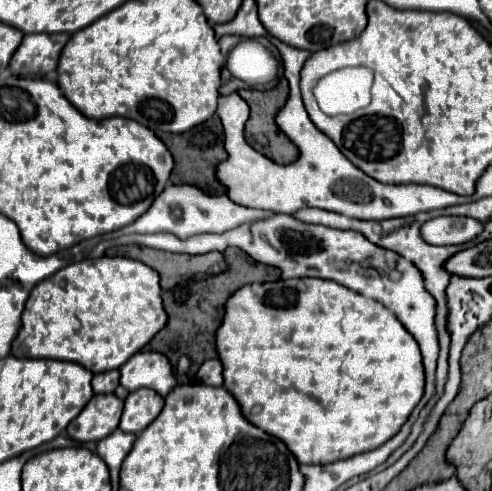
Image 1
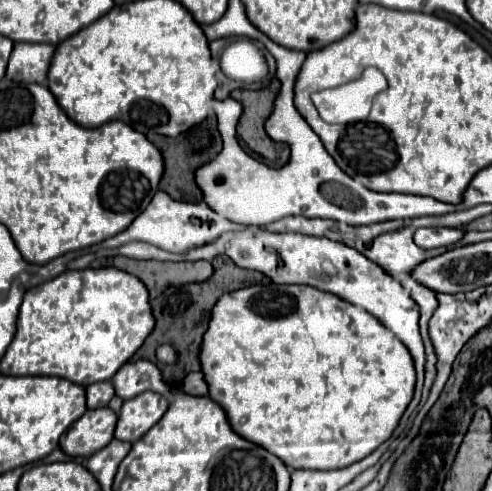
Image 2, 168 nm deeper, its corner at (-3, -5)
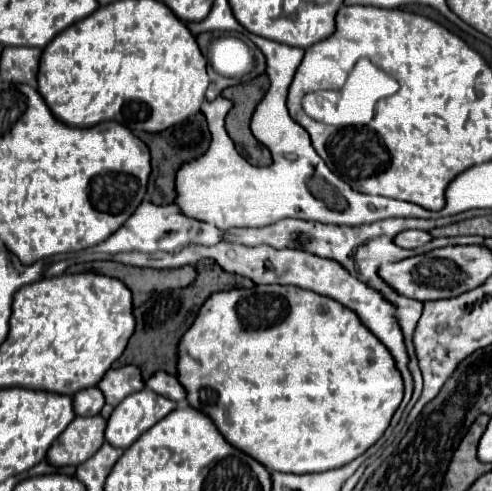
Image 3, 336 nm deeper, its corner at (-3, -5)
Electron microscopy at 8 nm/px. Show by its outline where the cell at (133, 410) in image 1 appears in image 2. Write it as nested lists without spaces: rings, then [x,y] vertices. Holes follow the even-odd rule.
[[[151,391],[127,399],[119,411],[115,439],[135,443],[163,417],[167,407],[169,401],[163,395]]]

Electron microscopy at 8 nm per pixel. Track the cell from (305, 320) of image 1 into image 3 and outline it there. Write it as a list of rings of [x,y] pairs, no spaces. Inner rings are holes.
[[[263,285],[263,287],[253,287],[253,289],[231,289],[231,291],[223,291],[223,293],[213,293],[213,295],[201,305],[201,309],[199,309],[199,313],[197,313],[193,325],[183,333],[183,337],[181,337],[179,345],[177,345],[177,381],[179,381],[179,383],[185,387],[185,391],[187,391],[187,403],[189,403],[189,407],[193,407],[193,409],[197,409],[197,411],[201,411],[201,413],[207,413],[207,417],[211,417],[211,421],[213,421],[213,415],[215,415],[215,427],[217,427],[219,433],[229,441],[229,445],[233,445],[235,449],[243,451],[245,455],[251,455],[255,461],[259,461],[261,465],[265,465],[269,471],[283,471],[283,473],[321,473],[321,471],[329,471],[329,469],[333,469],[333,467],[341,467],[341,465],[353,461],[355,457],[359,457],[361,453],[365,453],[373,443],[377,443],[377,439],[379,439],[379,437],[383,435],[383,431],[387,429],[387,425],[389,425],[389,421],[391,421],[395,409],[399,407],[399,403],[401,403],[401,399],[403,399],[403,379],[399,377],[399,371],[395,369],[395,361],[393,361],[391,353],[389,353],[389,351],[385,349],[385,345],[381,345],[379,339],[359,321],[359,317],[357,317],[351,309],[345,309],[343,305],[339,305],[339,303],[333,301],[333,299],[327,299],[327,297],[317,295],[317,293],[313,293],[313,291],[303,291],[303,289],[291,287],[291,285],[289,285],[289,287],[287,287],[287,285]]]

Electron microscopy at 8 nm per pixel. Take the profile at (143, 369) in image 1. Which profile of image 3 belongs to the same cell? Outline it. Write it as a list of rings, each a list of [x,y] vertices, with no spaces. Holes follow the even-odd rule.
[[[125,365],[125,367],[119,367],[119,369],[109,369],[103,375],[103,379],[97,383],[97,387],[105,395],[105,401],[115,407],[127,395],[131,395],[135,391],[141,391],[145,385],[143,385],[139,367]]]

